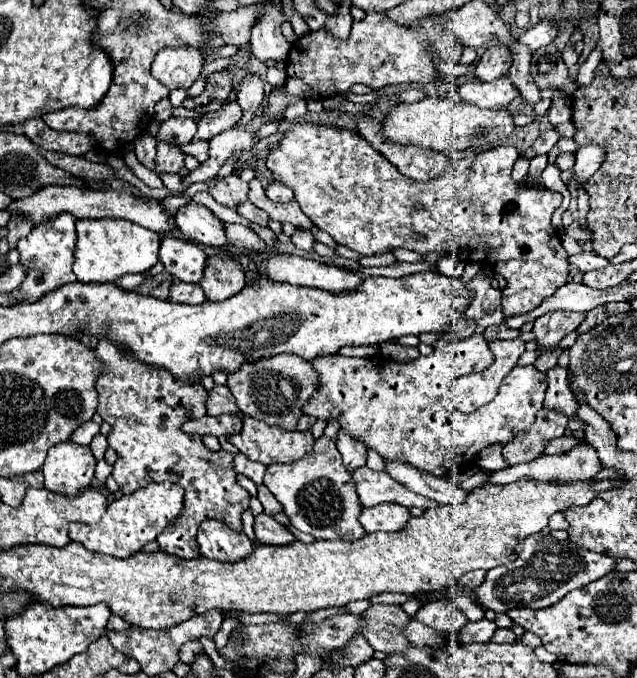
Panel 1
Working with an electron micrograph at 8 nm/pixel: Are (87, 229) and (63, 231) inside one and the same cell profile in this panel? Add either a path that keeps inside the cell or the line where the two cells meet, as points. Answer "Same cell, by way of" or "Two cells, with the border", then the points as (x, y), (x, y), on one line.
Two cells, with the border (77, 219), (75, 225), (77, 232), (77, 242), (74, 252), (73, 263), (73, 271), (76, 275), (77, 281)

